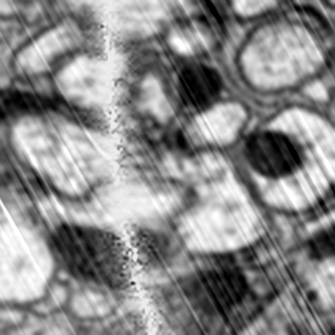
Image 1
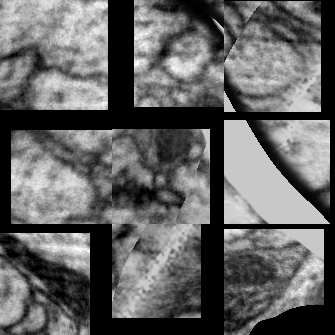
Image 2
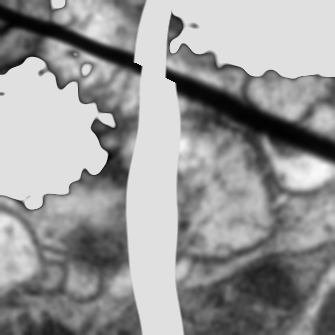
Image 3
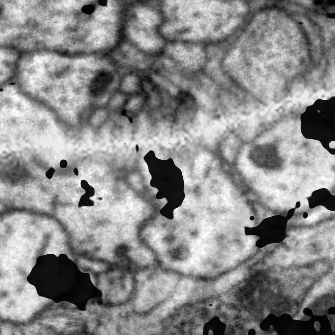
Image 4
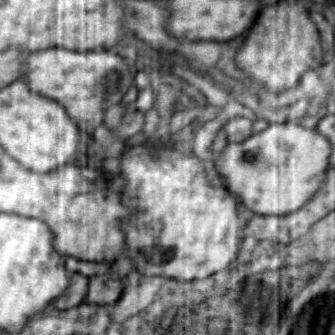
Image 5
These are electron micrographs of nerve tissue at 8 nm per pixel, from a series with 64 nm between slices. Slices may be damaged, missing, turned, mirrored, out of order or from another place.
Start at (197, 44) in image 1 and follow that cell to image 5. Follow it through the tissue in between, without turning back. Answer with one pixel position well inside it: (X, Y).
(145, 18)

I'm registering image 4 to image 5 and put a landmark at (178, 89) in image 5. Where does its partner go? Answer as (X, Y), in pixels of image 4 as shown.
(166, 92)

